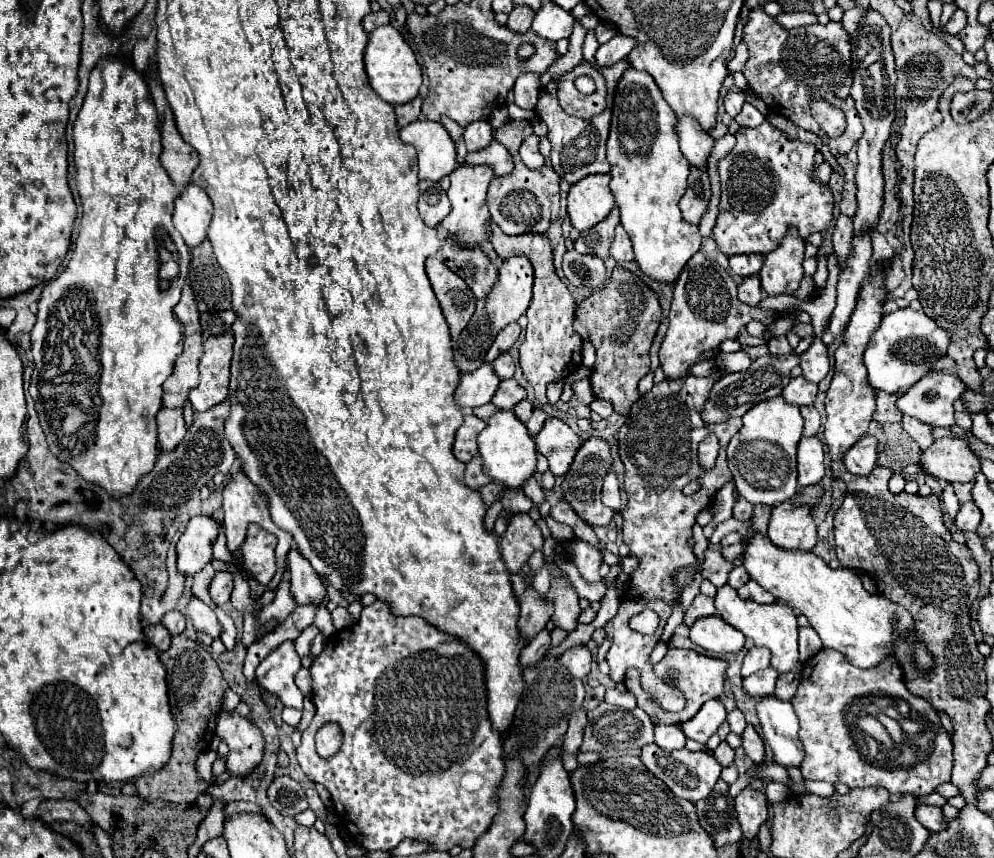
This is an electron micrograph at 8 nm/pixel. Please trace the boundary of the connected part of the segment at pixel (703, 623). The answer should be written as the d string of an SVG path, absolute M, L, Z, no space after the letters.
M704 617L690 629L690 639L710 653L738 653L744 649L746 637L720 617Z

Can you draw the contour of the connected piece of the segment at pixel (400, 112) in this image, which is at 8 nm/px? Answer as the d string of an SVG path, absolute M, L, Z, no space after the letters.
M416 97L416 99L412 99L412 101L404 103L404 105L398 105L398 107L396 107L398 125L404 127L404 125L416 121L416 119L420 117L420 107L422 107L422 99L420 99L420 97Z

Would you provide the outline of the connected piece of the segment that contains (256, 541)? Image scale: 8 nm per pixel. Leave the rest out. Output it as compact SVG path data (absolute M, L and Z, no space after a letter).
M250 525L248 537L242 547L242 561L238 563L240 569L246 569L254 575L262 585L268 585L276 573L276 559L274 559L276 537L258 525Z

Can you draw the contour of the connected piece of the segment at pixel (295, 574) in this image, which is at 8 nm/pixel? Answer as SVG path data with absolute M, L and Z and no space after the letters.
M296 549L288 555L288 573L290 573L290 595L296 601L296 605L318 605L326 589L322 585L322 579L316 575L312 565L304 557L298 555Z

